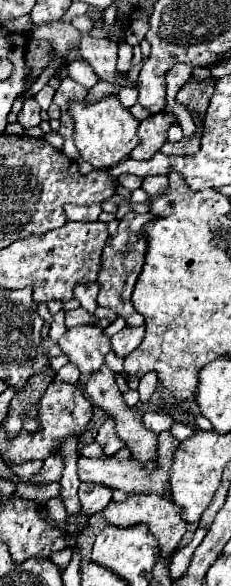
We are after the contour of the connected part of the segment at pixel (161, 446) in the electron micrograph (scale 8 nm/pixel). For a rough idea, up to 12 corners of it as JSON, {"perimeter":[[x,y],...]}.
{"perimeter":[[157,435],[155,467],[135,457],[79,457],[81,481],[125,493],[171,497],[169,469],[179,439]]}

